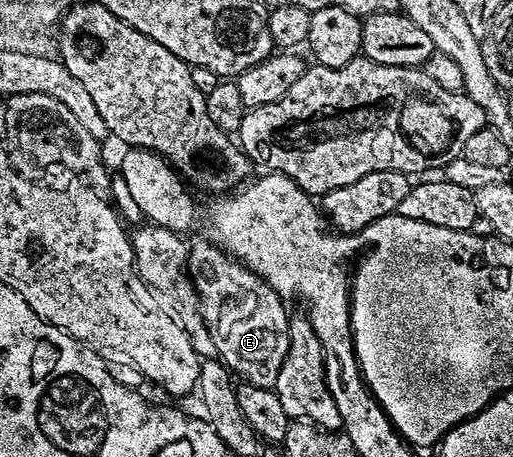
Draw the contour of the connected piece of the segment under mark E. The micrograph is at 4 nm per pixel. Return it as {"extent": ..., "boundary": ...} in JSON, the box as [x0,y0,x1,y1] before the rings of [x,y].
{"extent":[188,239,288,389],"boundary":[[[211,239],[191,241],[188,244],[188,276],[200,299],[202,318],[214,338],[216,356],[224,361],[228,371],[235,374],[243,383],[259,388],[275,389],[276,379],[282,362],[288,353],[288,322],[285,301],[258,274],[254,274],[245,264],[228,255],[219,244]]]}

